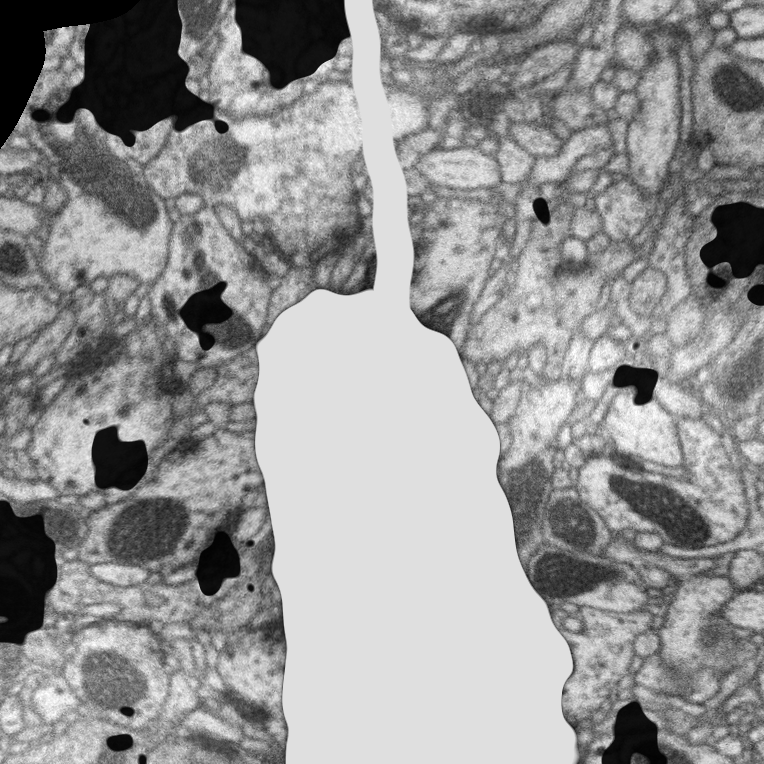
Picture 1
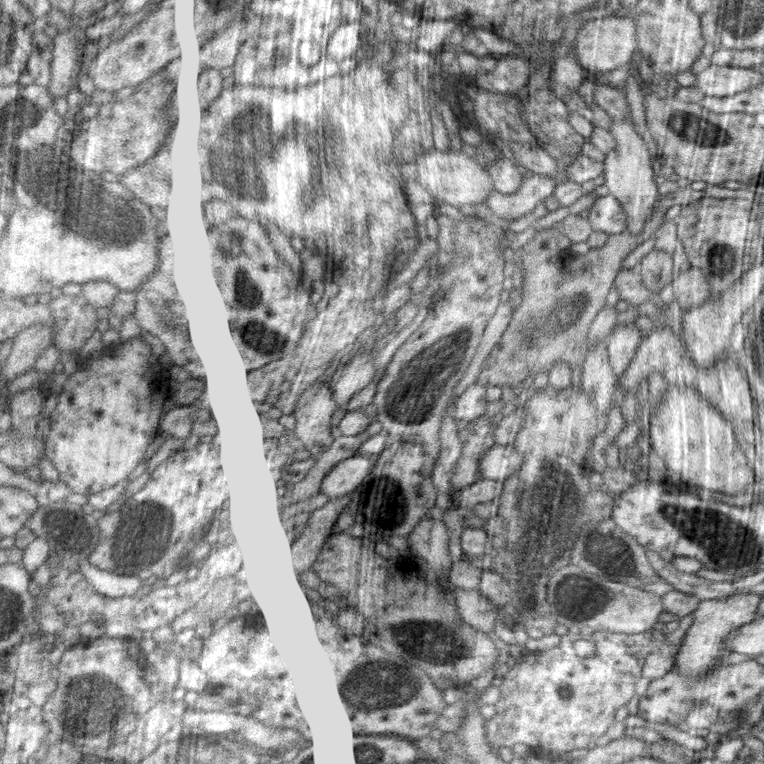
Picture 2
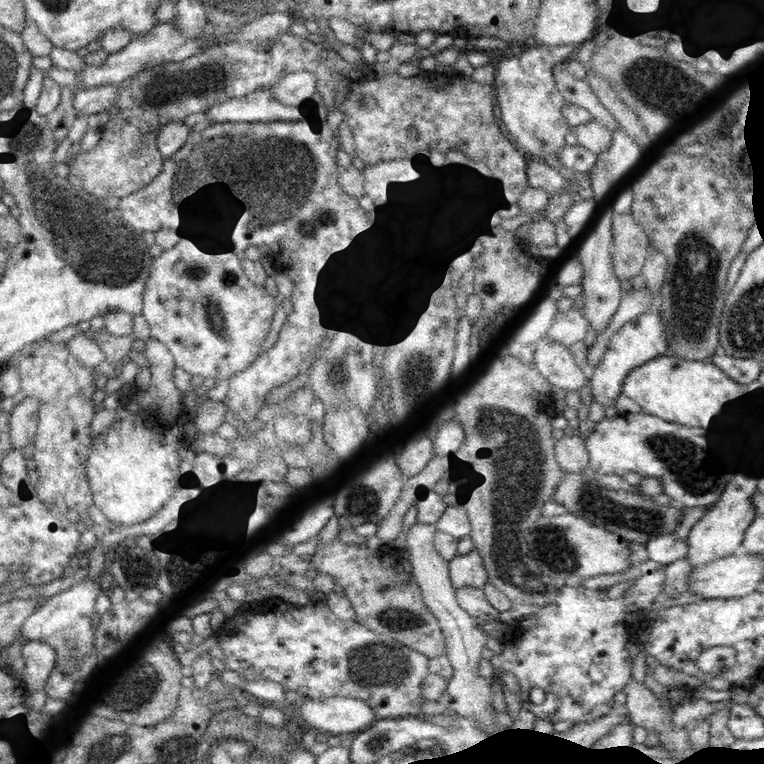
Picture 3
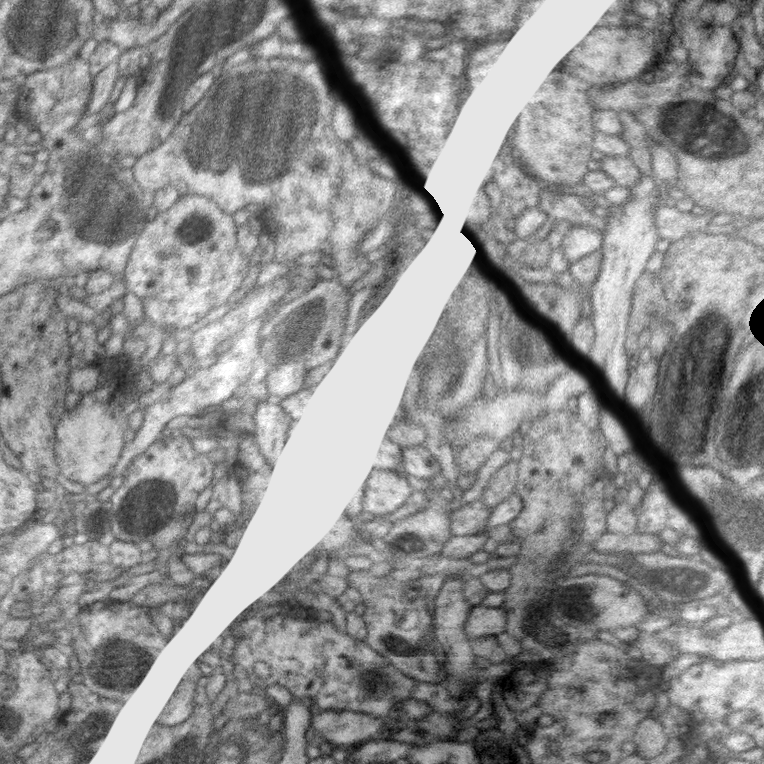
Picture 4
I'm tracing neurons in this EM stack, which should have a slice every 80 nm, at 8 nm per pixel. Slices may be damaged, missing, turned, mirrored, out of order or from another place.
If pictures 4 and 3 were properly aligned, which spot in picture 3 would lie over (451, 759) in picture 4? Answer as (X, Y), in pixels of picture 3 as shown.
(469, 730)

